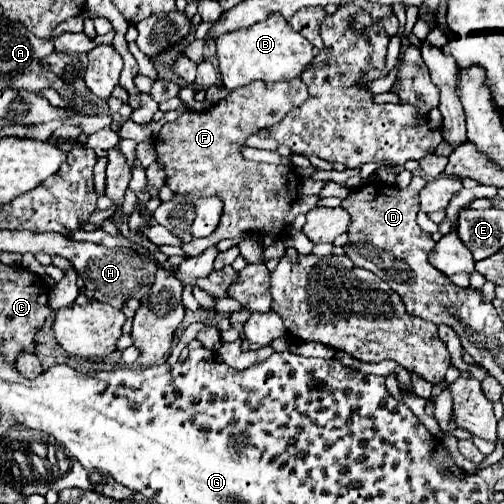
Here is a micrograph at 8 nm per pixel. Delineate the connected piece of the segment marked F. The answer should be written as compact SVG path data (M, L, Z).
M303 80L255 82L229 92L227 98L203 112L187 110L175 122L163 124L155 138L155 150L157 164L165 170L165 184L171 192L183 196L217 196L223 202L219 228L211 236L183 243L181 248L185 254L201 254L223 238L239 238L247 232L259 232L269 238L285 234L285 216L299 196L299 176L293 174L291 164L271 166L249 162L241 156L239 148L249 134L277 124L289 110L301 106L307 98Z

